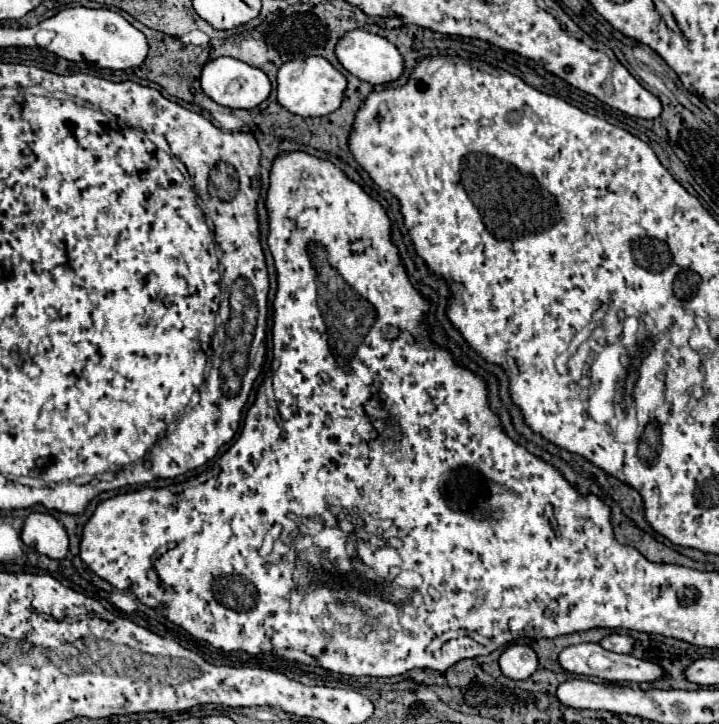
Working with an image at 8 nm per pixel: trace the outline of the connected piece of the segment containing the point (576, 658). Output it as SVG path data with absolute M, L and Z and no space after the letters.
M580 643L580 645L572 645L568 649L564 649L560 653L560 665L576 675L594 675L600 679L606 679L610 683L620 683L620 681L632 681L632 683L654 683L660 681L664 677L664 669L660 665L656 665L654 661L646 661L646 659L638 659L634 655L620 655L620 653L612 653L602 649L598 643Z

